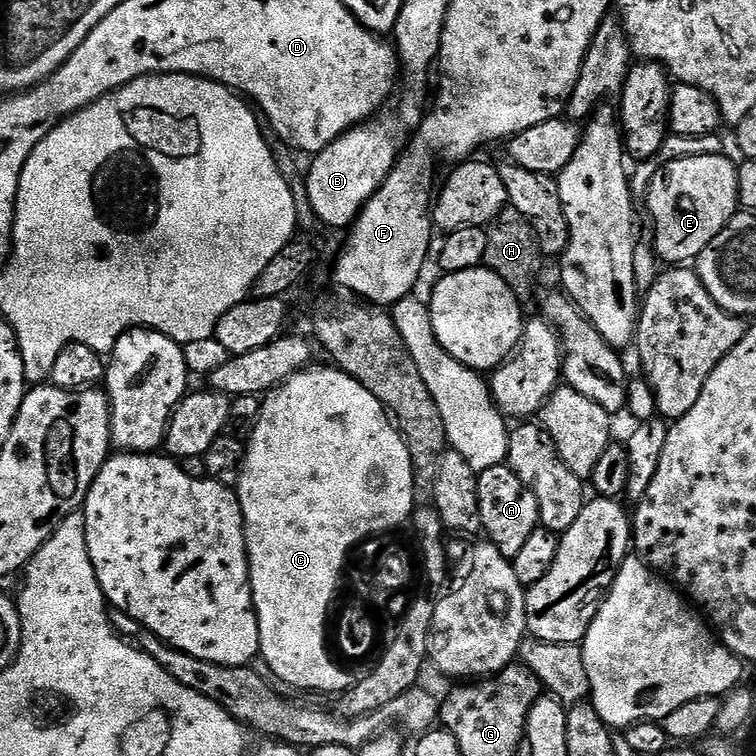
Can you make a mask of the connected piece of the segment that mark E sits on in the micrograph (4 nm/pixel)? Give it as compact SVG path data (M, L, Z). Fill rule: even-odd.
M728 154L710 155L710 156L688 156L682 157L680 160L670 162L663 171L654 174L653 180L649 182L648 192L646 195L646 203L648 202L648 212L652 215L652 223L650 228L654 233L654 245L656 244L656 252L665 260L668 266L684 266L689 262L695 261L696 257L702 254L702 250L706 250L706 246L710 246L710 242L714 242L714 238L718 238L718 234L730 222L730 218L736 215L740 208L740 195L738 194L738 164L732 161Z

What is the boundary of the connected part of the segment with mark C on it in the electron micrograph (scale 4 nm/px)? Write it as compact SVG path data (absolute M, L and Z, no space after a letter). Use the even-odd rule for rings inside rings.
M309 366L301 372L296 372L289 380L284 381L278 388L273 388L259 401L260 413L256 416L256 425L252 428L252 437L247 437L246 447L244 450L244 465L240 471L240 481L234 486L236 497L240 499L240 509L244 515L244 537L246 538L246 546L248 547L248 573L250 574L250 582L252 583L252 604L256 607L256 617L260 623L260 656L262 660L268 663L268 668L273 672L271 675L275 677L281 685L289 684L292 688L309 688L312 692L336 692L342 694L348 688L348 676L340 676L340 672L336 672L336 668L332 668L332 664L328 664L328 660L324 660L324 652L326 646L320 644L320 620L324 620L324 611L328 605L328 596L332 596L332 587L336 585L336 568L340 568L340 556L344 556L344 548L349 548L352 545L352 540L357 540L358 537L364 536L364 532L373 532L373 530L383 530L384 524L397 524L400 521L400 516L412 514L413 509L417 507L415 500L414 474L412 473L410 451L407 450L407 444L400 435L399 429L390 419L388 412L385 411L383 404L380 404L378 398L374 394L370 394L365 386L360 385L350 374L339 370L336 366L330 368L316 368L317 366Z

